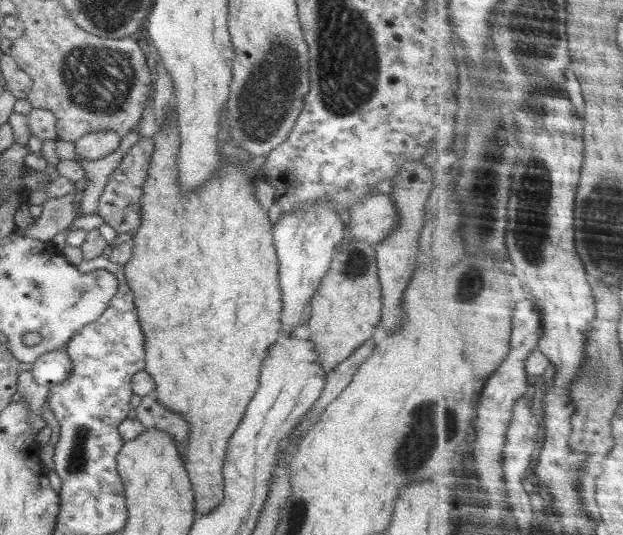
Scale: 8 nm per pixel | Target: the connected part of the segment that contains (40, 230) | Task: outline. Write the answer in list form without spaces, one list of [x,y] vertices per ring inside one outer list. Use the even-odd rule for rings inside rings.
[[[69,194],[58,199],[48,199],[42,203],[41,215],[26,229],[17,229],[16,233],[34,240],[51,242],[58,233],[70,228],[78,217],[78,206],[74,196]]]

